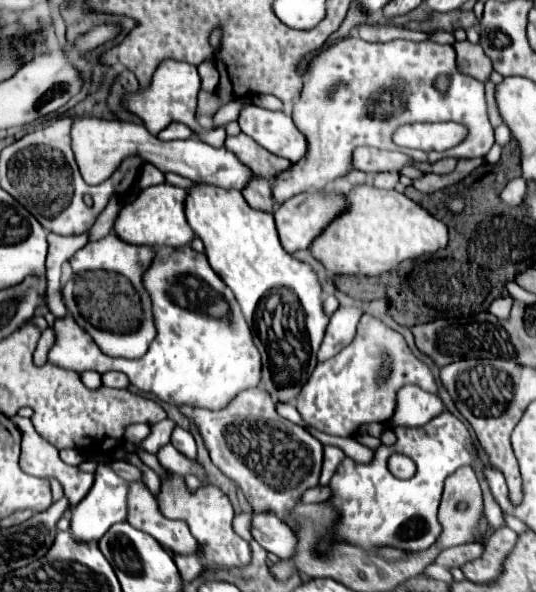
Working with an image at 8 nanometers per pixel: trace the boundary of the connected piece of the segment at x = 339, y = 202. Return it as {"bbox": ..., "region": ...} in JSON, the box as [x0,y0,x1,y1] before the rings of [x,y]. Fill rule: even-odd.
{"bbox":[275,188,349,254],"region":[[[329,188],[329,190],[315,190],[315,192],[303,192],[297,194],[289,200],[285,200],[277,210],[275,210],[275,224],[277,232],[281,238],[281,244],[293,254],[297,250],[305,250],[311,246],[311,242],[333,222],[337,220],[343,212],[349,210],[349,200],[343,192]]]}

